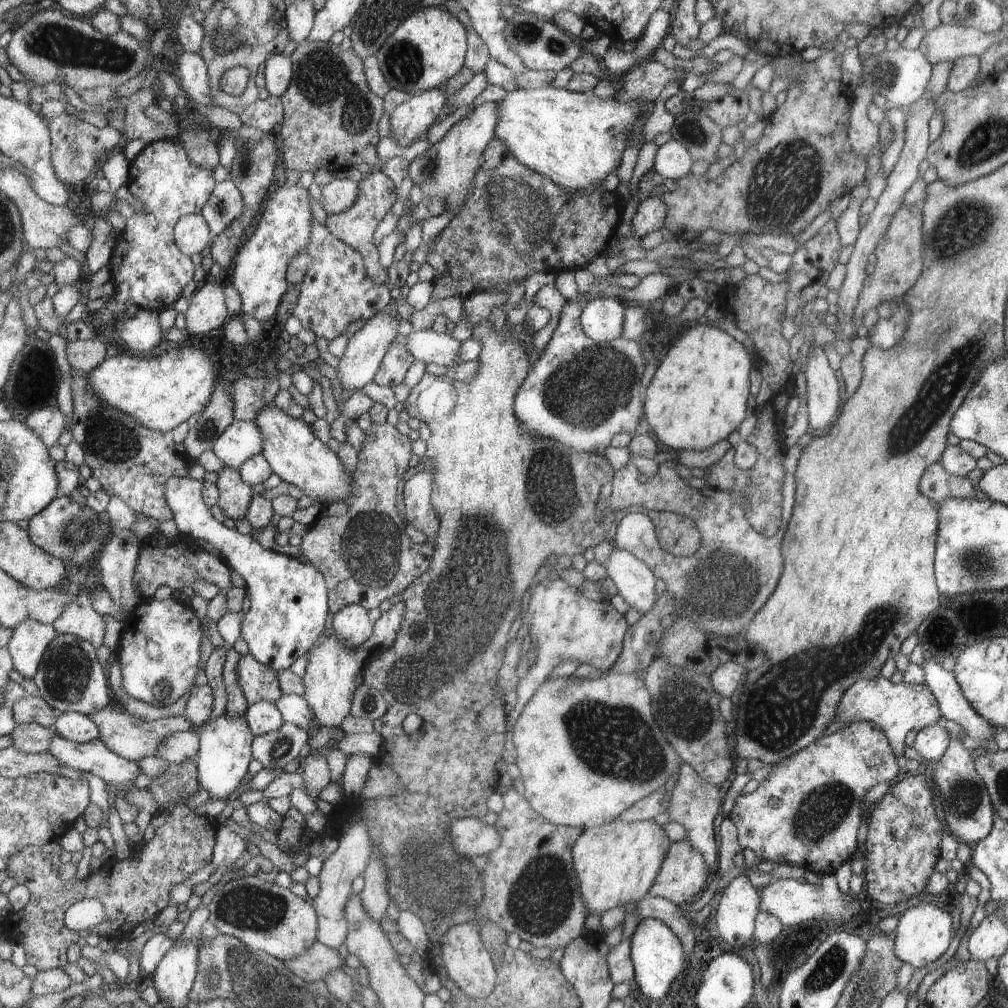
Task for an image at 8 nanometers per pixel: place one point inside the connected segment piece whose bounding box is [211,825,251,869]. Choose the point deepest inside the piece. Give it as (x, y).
(228, 846)

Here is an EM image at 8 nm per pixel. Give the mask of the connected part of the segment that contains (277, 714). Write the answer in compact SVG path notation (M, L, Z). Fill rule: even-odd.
M258 701L247 708L246 722L252 734L262 736L276 732L284 724L282 712L273 702Z

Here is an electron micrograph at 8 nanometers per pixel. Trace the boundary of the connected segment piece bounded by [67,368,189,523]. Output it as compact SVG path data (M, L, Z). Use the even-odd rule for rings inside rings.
M76 368L70 369L72 380L73 416L67 428L72 432L73 440L76 440L84 451L86 466L92 471L92 477L98 479L101 489L110 496L116 496L125 502L134 512L155 518L160 523L172 520L175 514L168 506L166 499L167 481L172 476L188 477L188 466L186 460L180 460L180 454L174 454L168 446L168 440L163 432L154 431L144 427L134 418L124 414L121 410L116 410L108 406L108 402L102 402L96 398L92 388L88 386L88 373L80 372Z

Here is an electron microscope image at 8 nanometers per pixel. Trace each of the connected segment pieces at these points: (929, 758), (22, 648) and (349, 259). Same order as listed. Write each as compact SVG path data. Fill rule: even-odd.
M943 721L919 730L912 747L924 758L923 760L928 766L940 760L950 744L948 729L944 728L942 723Z
M24 620L22 624L13 628L13 632L7 646L12 656L13 669L23 678L32 680L38 672L48 644L59 636L59 631L52 625Z
M312 220L310 240L306 242L304 252L307 252L311 258L310 270L306 273L304 280L300 284L300 294L298 294L298 300L292 317L298 318L302 323L303 328L311 330L314 334L320 338L326 338L331 341L337 336L344 335L348 330L348 327L352 322L360 319L368 320L375 314L380 313L388 303L393 302L390 295L391 285L396 285L400 289L405 289L406 281L404 277L407 274L406 266L407 262L403 259L395 260L386 269L385 278L390 282L387 284L378 284L380 280L373 281L370 276L367 275L366 263L362 255L354 247L348 246L347 243L342 242L339 238L328 230L326 225L320 224L316 220Z

